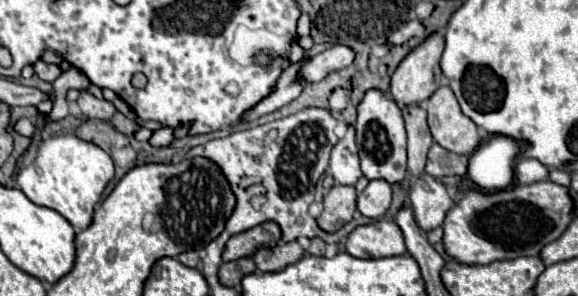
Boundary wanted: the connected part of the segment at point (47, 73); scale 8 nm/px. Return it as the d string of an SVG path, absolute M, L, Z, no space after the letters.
M37 59L37 61L33 63L33 69L35 69L35 73L37 73L43 81L47 81L47 83L51 83L53 79L57 79L59 73L61 73L61 69L59 69L57 65L49 65L49 63L41 61L41 59Z

